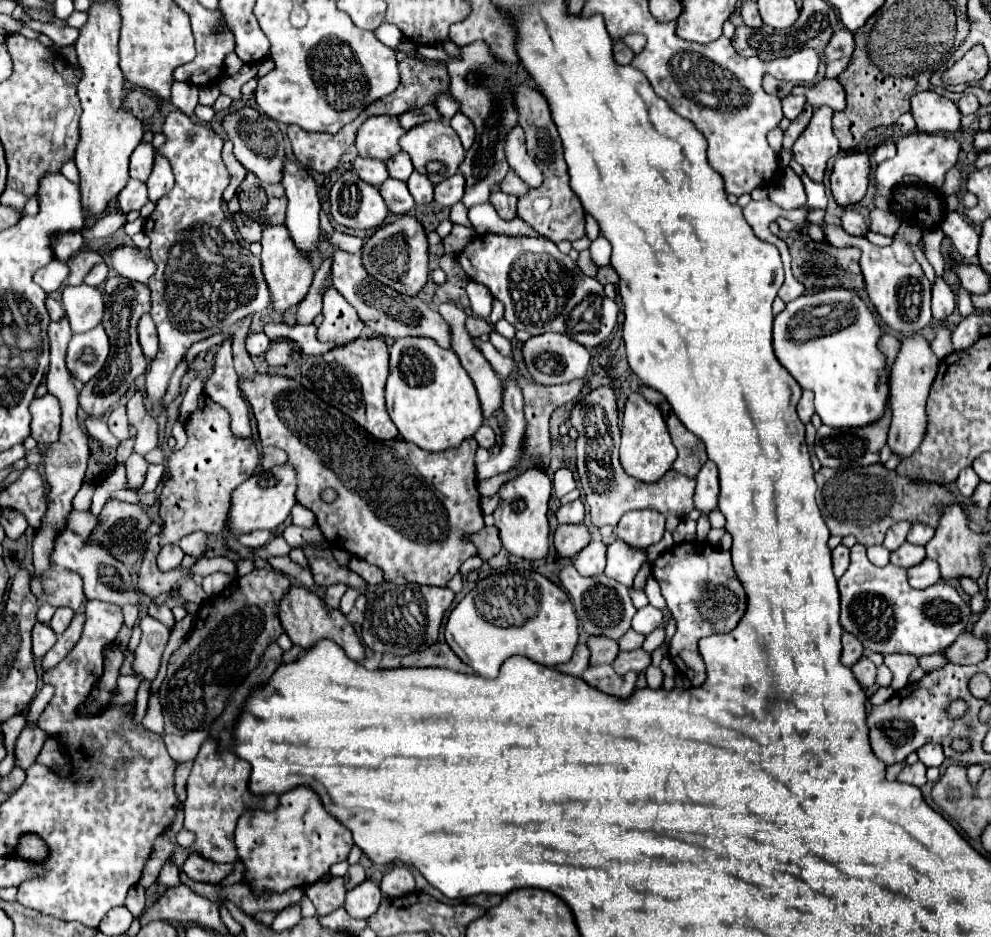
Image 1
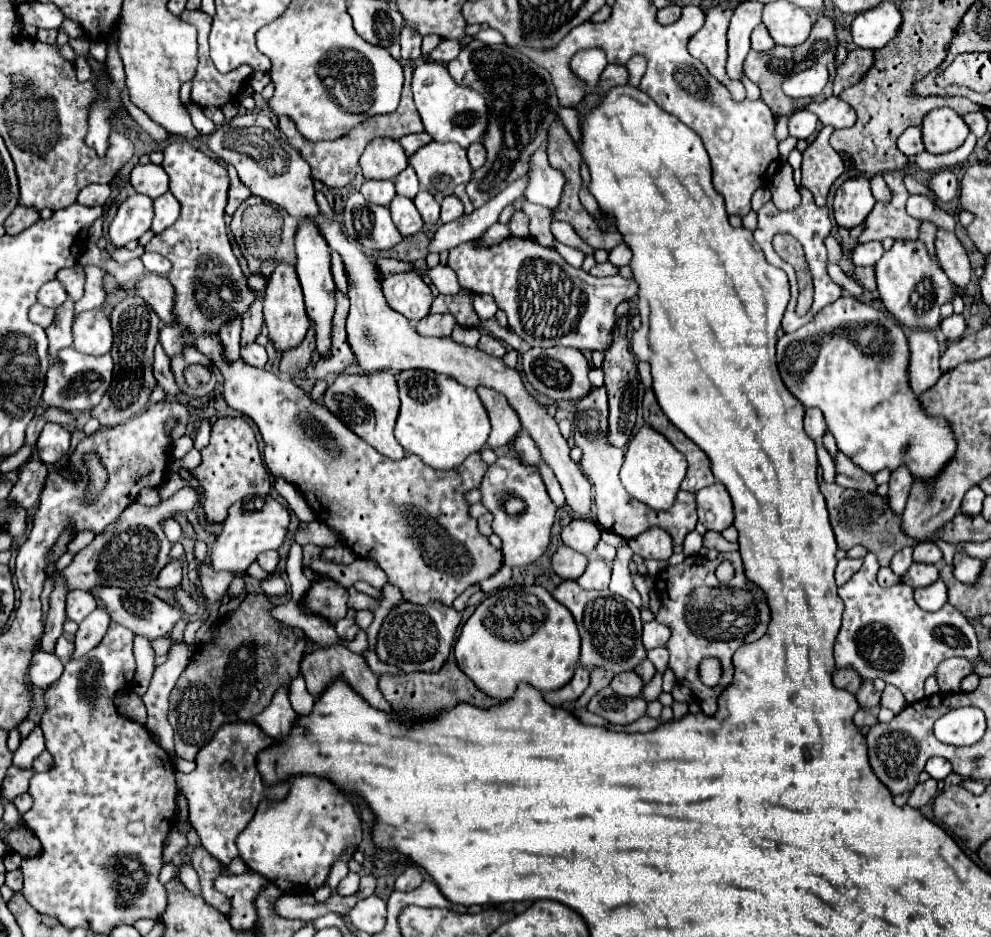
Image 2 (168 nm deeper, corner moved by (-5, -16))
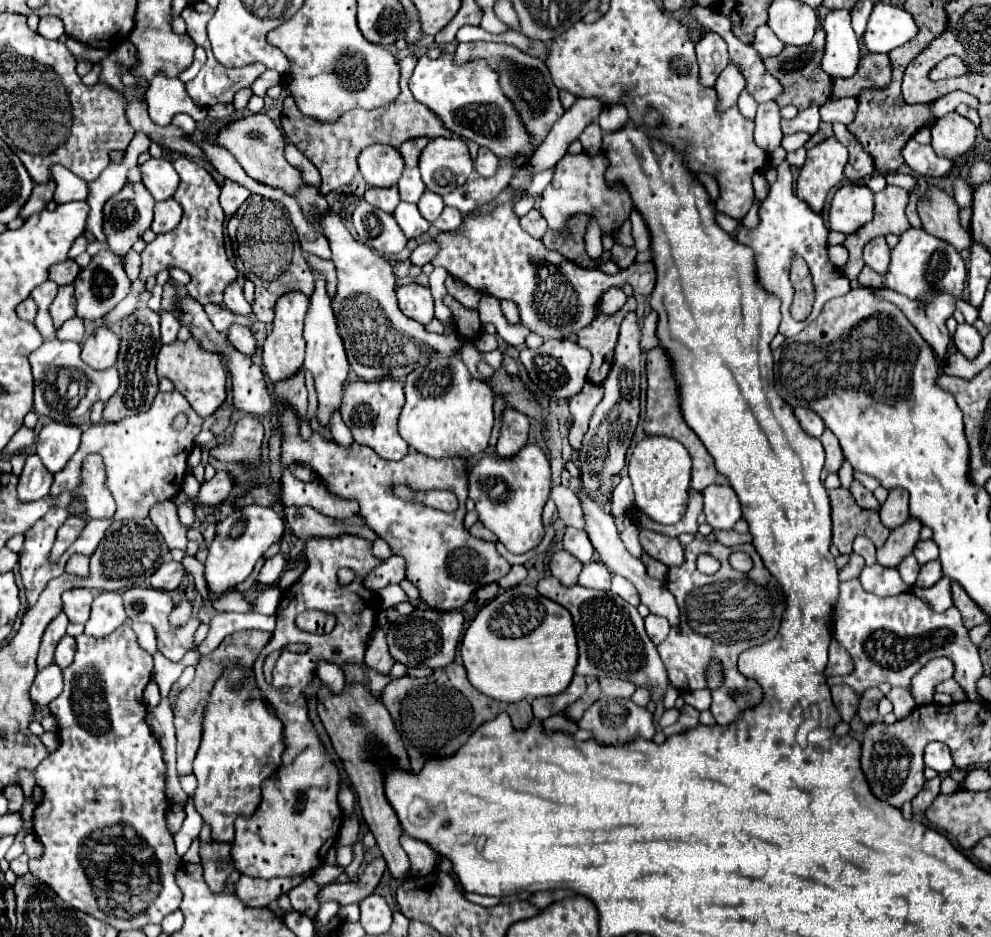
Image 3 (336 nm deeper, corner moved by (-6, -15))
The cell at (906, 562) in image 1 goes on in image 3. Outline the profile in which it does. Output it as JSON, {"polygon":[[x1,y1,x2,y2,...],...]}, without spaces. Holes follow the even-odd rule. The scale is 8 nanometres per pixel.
{"polygon":[[930,561,926,565,922,565,916,587,932,587,936,581,942,579,942,567,938,561]]}

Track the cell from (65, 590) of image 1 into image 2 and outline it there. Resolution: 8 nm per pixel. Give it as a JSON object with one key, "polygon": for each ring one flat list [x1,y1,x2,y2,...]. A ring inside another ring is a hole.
{"polygon":[[71,590,67,594,67,618,73,622,81,622,97,608,97,600,91,592,85,590]]}

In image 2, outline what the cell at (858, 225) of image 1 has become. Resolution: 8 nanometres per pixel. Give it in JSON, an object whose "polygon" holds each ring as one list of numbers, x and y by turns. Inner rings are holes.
{"polygon":[[867,242,859,244,853,250,853,264,855,266,873,266,881,256,883,256,883,246,881,242]]}

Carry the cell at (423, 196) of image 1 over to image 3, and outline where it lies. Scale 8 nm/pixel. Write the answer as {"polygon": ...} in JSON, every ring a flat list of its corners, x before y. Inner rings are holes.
{"polygon":[[426,191,426,193,422,195,420,203,418,203,418,209,420,209,420,213,422,213,422,217,424,217,426,221,434,223,434,221,440,217,442,209,444,209,442,197,440,197,440,195,436,195,436,193]]}

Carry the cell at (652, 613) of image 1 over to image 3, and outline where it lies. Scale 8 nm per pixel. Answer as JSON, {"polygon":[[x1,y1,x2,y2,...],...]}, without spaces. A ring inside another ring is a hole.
{"polygon":[[648,615,644,619,644,623,646,623,646,633,648,633,648,637,652,639,654,645,660,645,668,637,668,633,670,633,670,623,664,617]]}

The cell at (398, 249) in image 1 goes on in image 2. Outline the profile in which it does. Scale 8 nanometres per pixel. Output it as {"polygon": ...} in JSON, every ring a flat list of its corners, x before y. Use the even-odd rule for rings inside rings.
{"polygon":[[415,270,383,276,381,288,387,304,395,312,401,312,405,318,413,322,419,322,431,310,433,302,431,288,423,282,423,276]]}

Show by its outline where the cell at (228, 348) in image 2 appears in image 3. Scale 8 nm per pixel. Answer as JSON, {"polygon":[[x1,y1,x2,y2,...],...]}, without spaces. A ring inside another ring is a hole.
{"polygon":[[238,279,236,283,230,283,224,291,224,305,232,311,232,313,238,313,238,315,248,315,252,311,250,303,244,299,244,293,242,293,242,279]]}

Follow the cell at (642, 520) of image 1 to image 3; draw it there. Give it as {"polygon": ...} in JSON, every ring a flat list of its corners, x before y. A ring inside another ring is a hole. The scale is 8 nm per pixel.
{"polygon":[[650,529,640,531,640,545,642,549,664,563,666,567,676,567,684,563,684,547,676,537,666,537,660,533,654,533]]}

